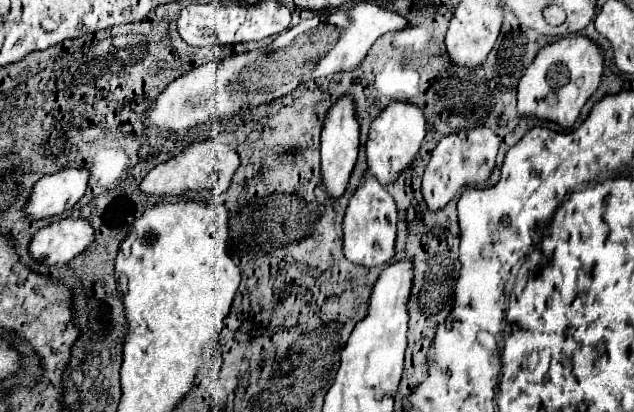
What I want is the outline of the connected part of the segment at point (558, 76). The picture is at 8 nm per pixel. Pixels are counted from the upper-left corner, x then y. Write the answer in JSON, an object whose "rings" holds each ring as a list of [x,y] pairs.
{"rings":[[[570,34],[544,46],[518,82],[518,112],[520,116],[534,116],[570,128],[582,106],[600,86],[604,74],[602,46],[588,36]]]}

